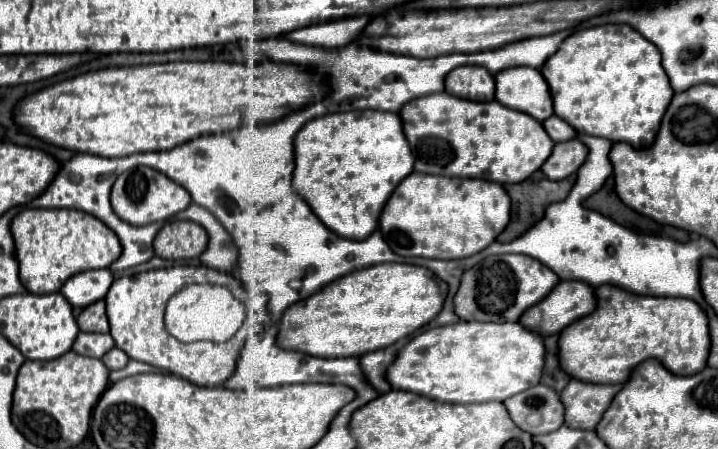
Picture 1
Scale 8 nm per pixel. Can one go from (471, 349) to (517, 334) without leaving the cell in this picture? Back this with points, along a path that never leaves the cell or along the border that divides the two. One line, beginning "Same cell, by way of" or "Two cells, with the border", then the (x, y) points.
Same cell, by way of (494, 341)

